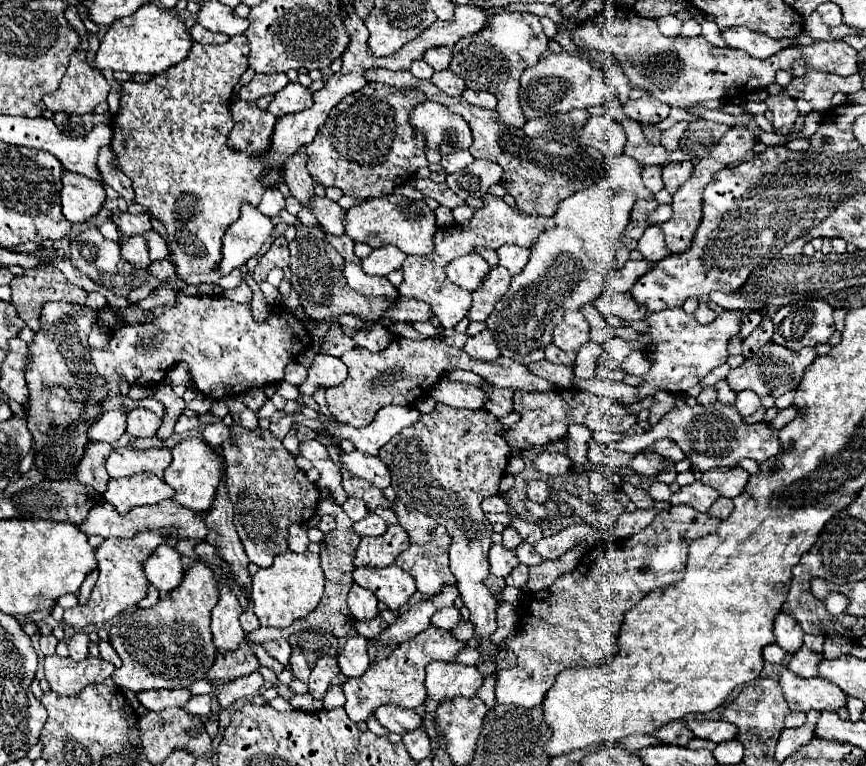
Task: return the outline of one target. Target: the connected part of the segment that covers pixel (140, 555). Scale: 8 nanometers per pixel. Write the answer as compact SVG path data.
M137 533L137 537L131 537L131 539L117 539L117 537L105 539L103 545L95 549L99 579L85 605L77 605L65 611L65 625L77 627L77 629L83 629L89 625L103 625L105 621L115 617L119 611L125 611L127 607L137 605L137 601L145 597L149 587L149 581L141 573L141 565L153 553L153 549L161 545L163 535L165 533Z

